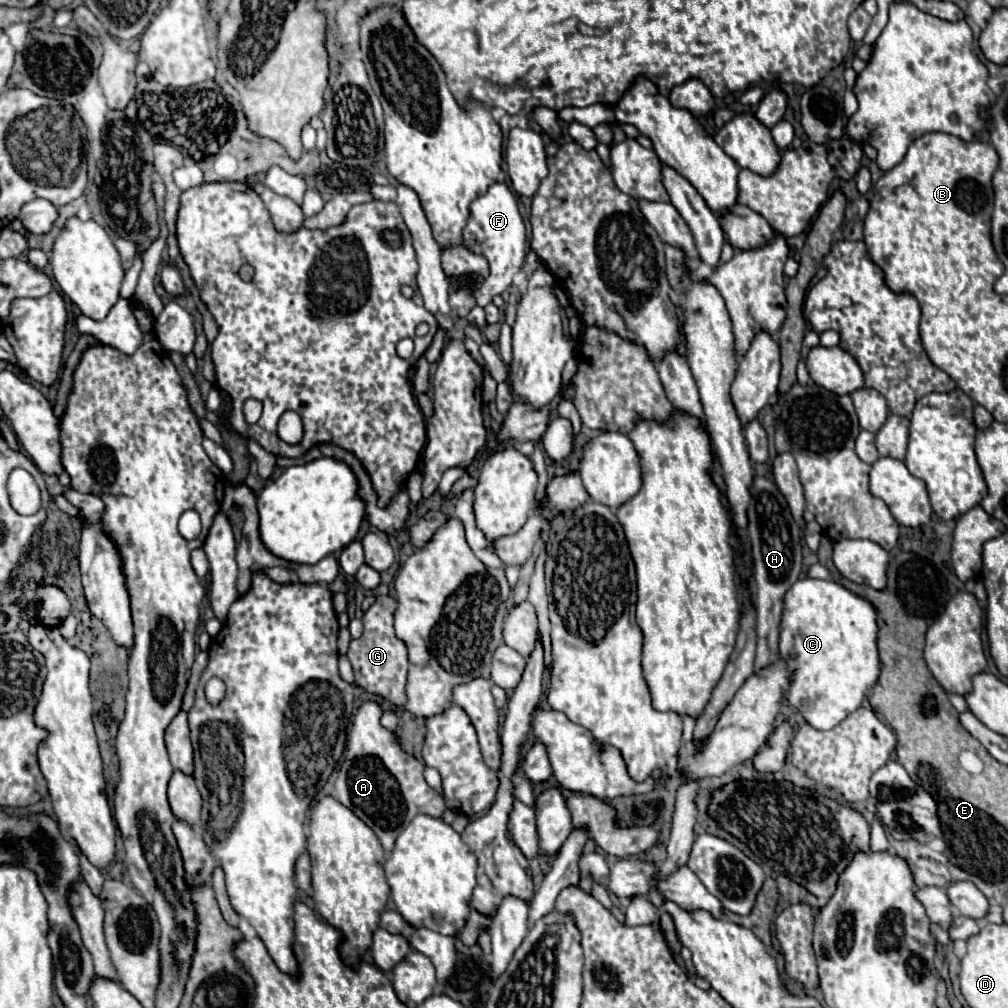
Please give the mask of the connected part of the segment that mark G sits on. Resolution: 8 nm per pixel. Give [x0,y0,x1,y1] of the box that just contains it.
[347,595,407,705]

